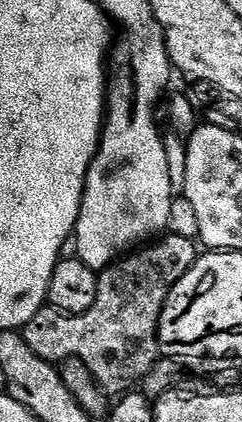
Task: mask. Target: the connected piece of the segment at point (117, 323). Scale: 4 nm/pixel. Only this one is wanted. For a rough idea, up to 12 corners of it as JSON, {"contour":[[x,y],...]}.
{"contour":[[165,234],[98,275],[91,310],[41,308],[27,346],[82,360],[106,393],[140,385],[192,240]]}

